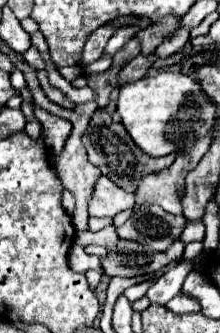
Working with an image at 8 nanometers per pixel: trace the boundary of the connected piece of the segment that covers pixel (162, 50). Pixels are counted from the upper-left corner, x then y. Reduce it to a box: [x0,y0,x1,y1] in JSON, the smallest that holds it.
[155,29,190,58]

